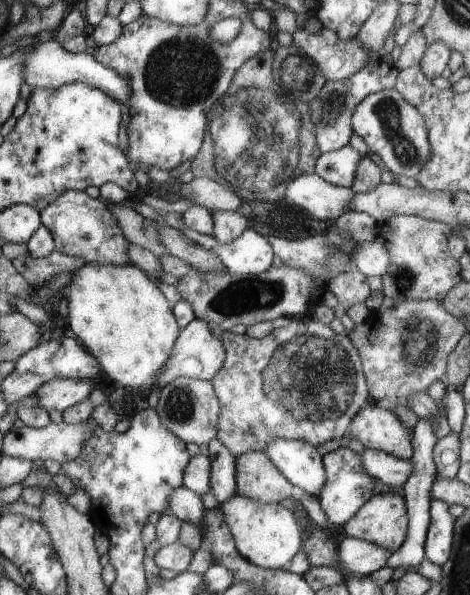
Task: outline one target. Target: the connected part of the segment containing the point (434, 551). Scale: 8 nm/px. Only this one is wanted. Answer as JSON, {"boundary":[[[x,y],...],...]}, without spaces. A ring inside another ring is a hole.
{"boundary":[[[434,499],[430,506],[430,526],[424,544],[425,558],[441,567],[450,556],[454,542],[454,520],[450,514],[450,505]]]}

